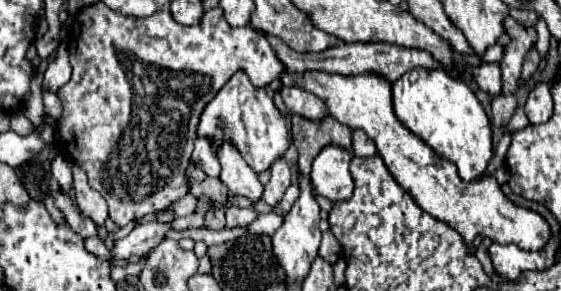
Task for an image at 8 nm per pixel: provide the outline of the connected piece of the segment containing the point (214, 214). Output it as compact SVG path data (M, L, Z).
M211 208L205 216L205 227L214 231L220 231L225 228L225 212L221 209Z

